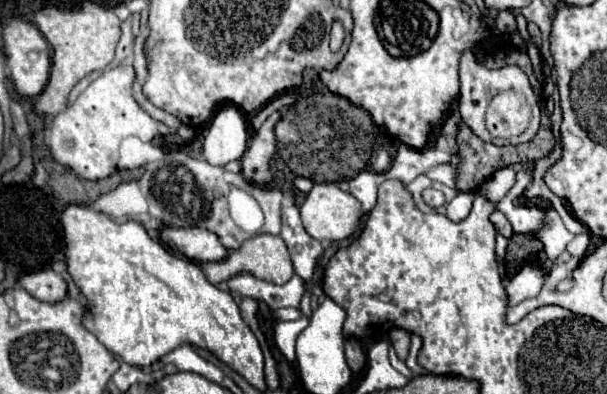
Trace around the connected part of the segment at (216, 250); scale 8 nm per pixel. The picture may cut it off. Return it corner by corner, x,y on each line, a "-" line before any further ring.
164,227
160,231
160,237
164,243
168,243
172,249
176,249
178,253
182,253
188,259
212,263
212,261
224,261
228,255
228,251
220,243
220,239
206,229

